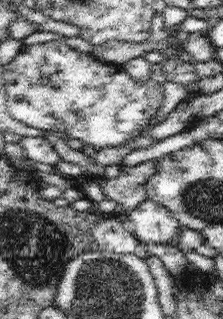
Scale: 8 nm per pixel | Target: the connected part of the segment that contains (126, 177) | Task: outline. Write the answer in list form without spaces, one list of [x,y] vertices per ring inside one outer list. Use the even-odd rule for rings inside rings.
[[[159,160],[145,162],[137,167],[122,166],[119,177],[103,181],[103,191],[107,198],[120,202],[126,212],[141,206],[148,199],[148,182],[159,168]]]

